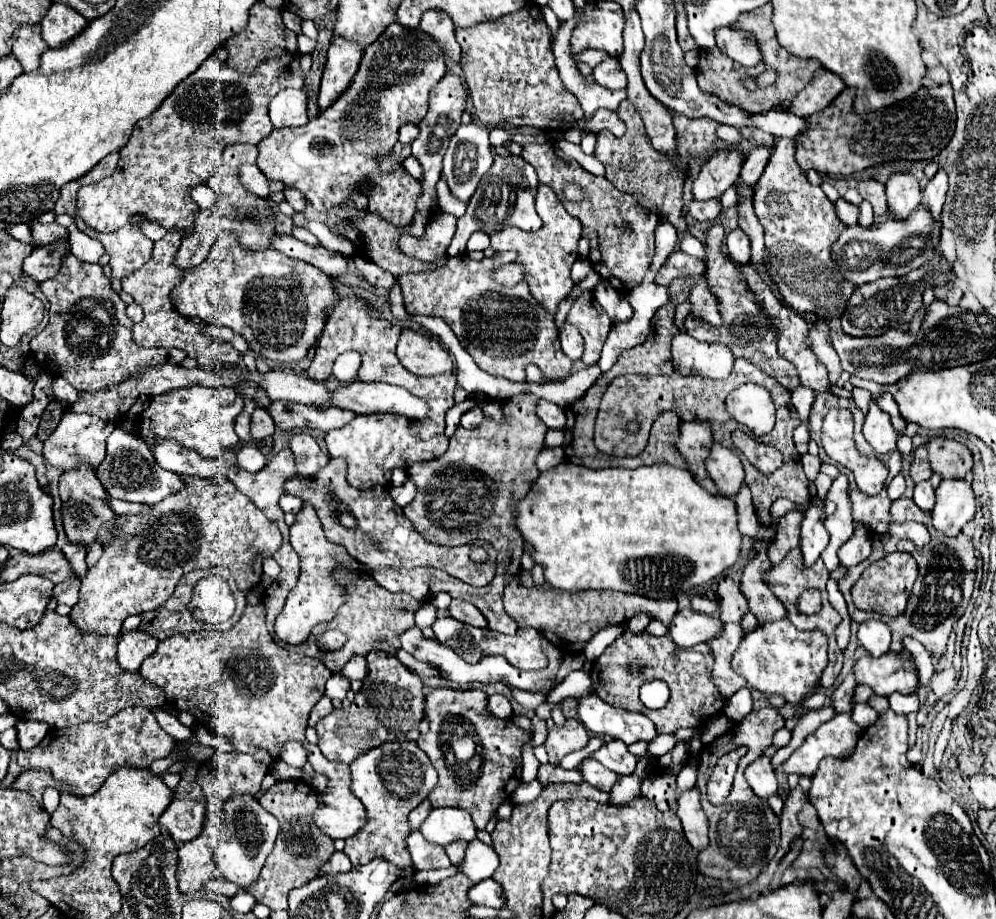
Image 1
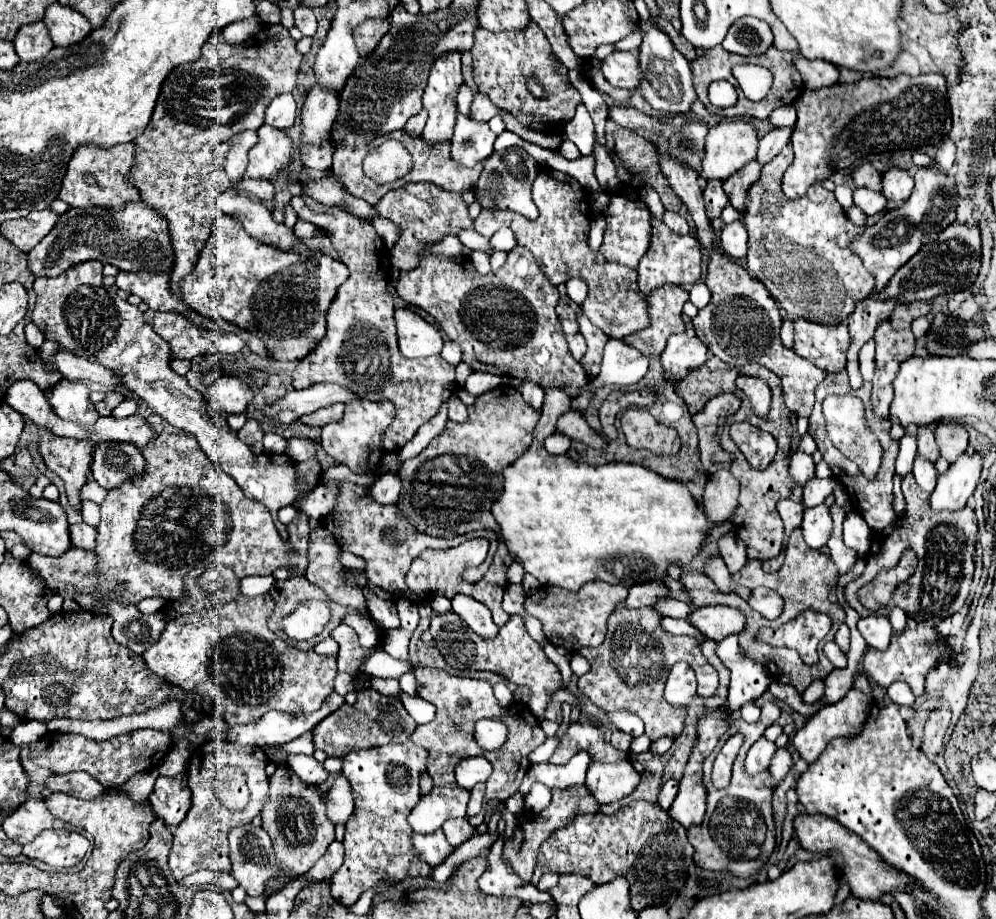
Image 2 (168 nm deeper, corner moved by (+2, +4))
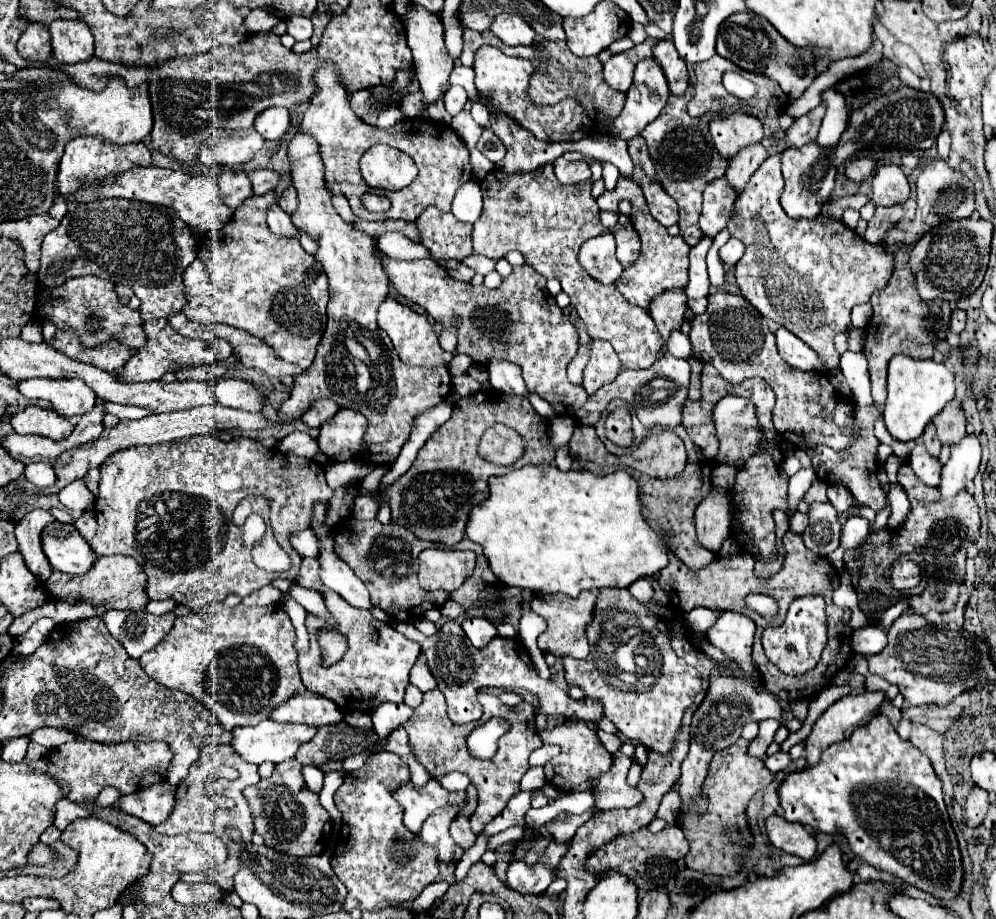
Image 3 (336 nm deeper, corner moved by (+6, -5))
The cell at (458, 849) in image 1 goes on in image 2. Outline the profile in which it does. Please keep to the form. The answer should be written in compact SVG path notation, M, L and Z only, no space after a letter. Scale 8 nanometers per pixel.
M451 818L443 824L443 832L453 846L459 846L475 834L475 828L467 822L467 818Z

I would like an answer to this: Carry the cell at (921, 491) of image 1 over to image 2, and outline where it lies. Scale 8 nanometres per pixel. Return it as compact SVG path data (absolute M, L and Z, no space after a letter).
M915 458L913 464L913 476L917 480L917 484L921 486L921 490L925 492L933 492L935 484L937 484L937 470L933 462L927 462L927 458Z

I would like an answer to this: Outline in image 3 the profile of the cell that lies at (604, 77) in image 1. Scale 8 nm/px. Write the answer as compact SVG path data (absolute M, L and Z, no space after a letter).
M647 39L639 45L635 45L633 49L629 51L623 51L619 55L613 55L605 65L603 65L603 77L605 77L605 83L615 89L615 91L621 91L621 93L627 93L631 81L633 81L633 71L635 71L635 65L639 59L645 59L645 57L653 57L651 53L651 45L653 41Z

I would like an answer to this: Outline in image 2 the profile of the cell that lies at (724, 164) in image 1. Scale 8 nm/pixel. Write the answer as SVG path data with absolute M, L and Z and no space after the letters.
M725 120L711 126L703 158L703 180L727 180L757 154L757 130L745 120Z

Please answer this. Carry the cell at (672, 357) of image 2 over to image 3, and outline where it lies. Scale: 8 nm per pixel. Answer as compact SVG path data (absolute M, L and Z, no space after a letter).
M665 353L661 361L653 363L649 369L643 369L643 371L631 371L631 369L625 369L617 375L617 379L609 385L603 385L597 393L593 393L587 403L575 413L577 421L581 425L595 425L597 419L601 417L603 409L607 407L607 403L611 399L625 399L637 413L639 421L649 429L649 431L655 431L655 429L669 429L669 427L675 427L681 423L681 405L683 401L687 399L687 393L689 393L689 375L691 375L691 365L687 359L679 359L671 353Z

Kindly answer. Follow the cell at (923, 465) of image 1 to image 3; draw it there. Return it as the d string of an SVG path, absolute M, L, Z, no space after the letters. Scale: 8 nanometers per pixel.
M929 423L927 425L927 429L925 429L925 433L923 433L923 437L921 437L923 441L923 447L929 451L929 455L931 457L939 457L939 453L941 453L941 443L939 443L939 439L937 439L937 435L935 435L935 425L933 423Z

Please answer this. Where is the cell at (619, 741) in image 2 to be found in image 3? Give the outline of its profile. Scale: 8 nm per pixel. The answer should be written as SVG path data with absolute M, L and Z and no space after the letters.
M597 731L597 735L599 735L601 743L605 745L605 749L609 753L617 753L621 749L621 739L617 735L609 735L609 733L603 733L603 731Z

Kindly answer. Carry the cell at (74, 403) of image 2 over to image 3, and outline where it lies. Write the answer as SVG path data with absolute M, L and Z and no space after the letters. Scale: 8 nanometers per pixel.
M25 379L19 381L19 391L31 399L47 399L65 419L89 413L97 399L81 379Z

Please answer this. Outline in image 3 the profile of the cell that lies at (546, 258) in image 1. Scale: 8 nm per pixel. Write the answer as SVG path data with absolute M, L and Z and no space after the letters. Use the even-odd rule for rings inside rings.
M547 163L547 165L539 167L539 171L533 171L531 175L499 175L497 169L493 169L481 181L481 191L483 191L483 213L473 223L473 251L481 253L485 257L491 257L491 259L499 259L507 251L517 249L525 257L525 261L537 269L537 273L541 273L545 279L557 279L561 283L563 291L571 297L575 311L579 313L579 317L585 323L591 339L609 341L613 345L615 353L619 355L623 369L651 367L655 361L655 353L661 349L659 331L657 331L651 315L647 311L643 311L641 307L633 305L631 301L627 301L615 285L603 285L597 279L593 279L591 275L587 275L587 271L579 263L581 245L587 239L591 239L591 235L601 235L603 231L615 231L616 255L620 258L624 269L637 260L641 249L639 236L633 231L633 227L623 229L623 227L615 225L613 229L605 229L601 225L597 203L595 203L595 199L591 199L591 181L577 183L577 185L563 185L557 181L557 177L553 173L553 165ZM513 195L517 195L519 201L515 201Z

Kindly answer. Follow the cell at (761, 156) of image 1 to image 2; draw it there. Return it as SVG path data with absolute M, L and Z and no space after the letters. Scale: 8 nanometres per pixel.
M773 128L769 134L765 134L759 142L759 152L757 152L757 162L763 166L767 164L769 160L773 160L781 148L791 140L791 134L793 134L793 128Z

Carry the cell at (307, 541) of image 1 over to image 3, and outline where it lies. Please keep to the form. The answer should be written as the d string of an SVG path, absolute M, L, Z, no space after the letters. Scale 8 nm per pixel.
M315 561L301 565L297 583L305 589L321 591L327 610L336 620L337 629L347 637L345 657L337 661L333 667L325 669L321 663L317 663L317 633L325 625L321 625L319 617L307 615L311 649L299 655L299 671L309 691L335 701L343 713L351 713L351 711L371 713L379 703L385 701L401 703L405 687L409 685L409 671L421 653L419 643L407 639L391 625L377 621L369 611L351 607L339 594L325 587L319 577L319 563Z

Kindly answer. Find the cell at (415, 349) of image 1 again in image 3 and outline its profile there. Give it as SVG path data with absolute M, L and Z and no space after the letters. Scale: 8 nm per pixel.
M391 297L385 299L379 307L379 315L377 315L377 323L379 327L391 337L399 357L403 363L407 365L419 365L419 367L437 367L437 365L449 365L451 361L451 353L445 353L439 347L439 339L437 333L433 331L433 325L429 321L427 315L419 315L415 311L411 311L409 307L393 301Z

